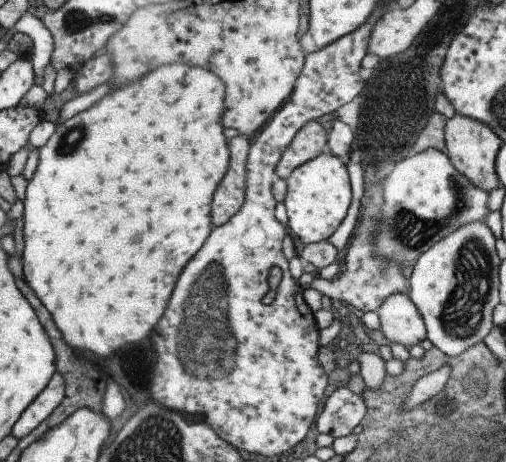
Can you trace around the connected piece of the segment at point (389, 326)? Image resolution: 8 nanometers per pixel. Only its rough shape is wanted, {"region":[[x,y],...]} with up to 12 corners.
{"region":[[397,292],[378,311],[391,344],[428,338],[420,308]]}

